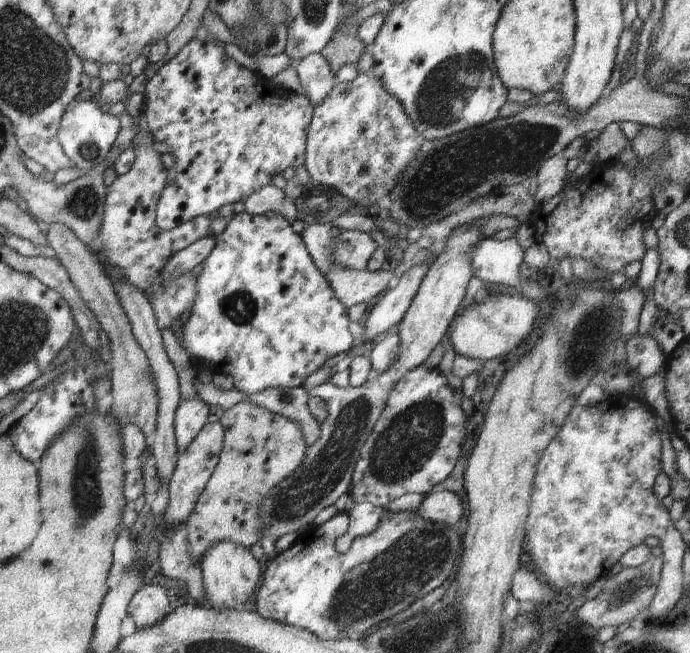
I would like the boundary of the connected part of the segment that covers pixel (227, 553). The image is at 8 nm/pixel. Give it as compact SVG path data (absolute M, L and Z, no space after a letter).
M218 541L212 543L201 556L200 564L204 596L207 602L204 606L218 609L244 608L253 600L262 576L258 561L250 549L232 541Z

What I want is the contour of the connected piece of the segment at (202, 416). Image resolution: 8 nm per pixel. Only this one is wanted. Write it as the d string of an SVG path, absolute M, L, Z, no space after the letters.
M198 396L179 398L175 412L175 439L180 451L185 451L197 437L200 429L207 423L209 404Z

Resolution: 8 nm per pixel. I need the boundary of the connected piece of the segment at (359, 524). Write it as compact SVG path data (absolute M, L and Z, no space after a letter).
M358 503L352 509L348 509L348 530L334 542L338 553L345 554L356 537L370 534L376 530L380 519L388 513L384 508L370 503Z

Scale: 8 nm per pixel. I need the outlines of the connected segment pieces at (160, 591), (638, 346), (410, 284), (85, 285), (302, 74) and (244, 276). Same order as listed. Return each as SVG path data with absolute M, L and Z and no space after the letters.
M145 584L133 594L127 606L128 615L137 628L149 627L160 622L170 611L170 600L166 587L156 584Z
M634 334L624 342L624 348L627 354L626 363L634 368L634 372L638 372L642 379L656 374L664 366L664 362L667 362L658 344L646 334Z
M426 262L414 265L392 284L387 294L382 296L382 300L373 306L364 325L362 343L374 341L382 332L386 332L392 326L398 326L428 270L429 265Z
M50 223L46 236L47 244L55 250L58 261L66 269L79 296L94 313L98 324L109 338L113 356L108 364L113 398L110 412L116 416L116 420L121 425L124 423L136 425L150 442L157 425L159 403L157 386L150 361L132 334L128 317L120 306L111 278L105 273L97 254L93 253L81 240L78 240L78 237L65 224Z
M321 52L305 56L294 63L293 68L299 88L306 90L312 106L321 103L337 83L331 66Z
M246 212L238 213L232 217L232 220L229 220L222 234L214 238L214 248L206 257L202 272L197 276L197 295L194 306L190 311L190 318L188 318L184 327L182 326L181 346L189 354L191 360L197 357L200 360L204 360L204 362L208 362L208 364L214 364L218 368L218 372L232 376L234 389L243 392L245 395L249 395L267 388L284 389L302 387L306 378L320 369L332 356L336 356L336 354L340 354L341 352L347 352L353 347L352 334L348 329L351 323L350 317L348 317L349 308L344 306L339 298L336 298L328 281L316 268L310 253L304 246L302 237L300 234L294 232L292 224L287 221L287 218L284 218L284 215L277 213L277 216L268 218L266 215L252 216Z

